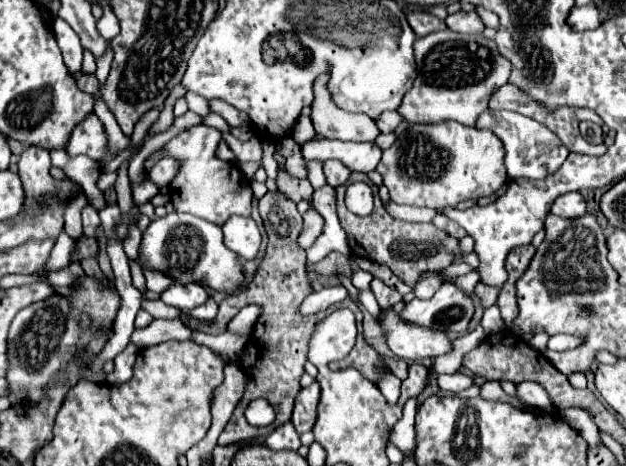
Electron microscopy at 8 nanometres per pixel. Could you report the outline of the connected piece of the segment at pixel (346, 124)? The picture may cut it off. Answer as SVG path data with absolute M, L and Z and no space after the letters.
M321 75L315 81L315 101L311 105L311 121L315 131L327 139L341 139L341 141L375 141L381 133L373 119L363 113L349 113L339 109L327 89L327 75Z

